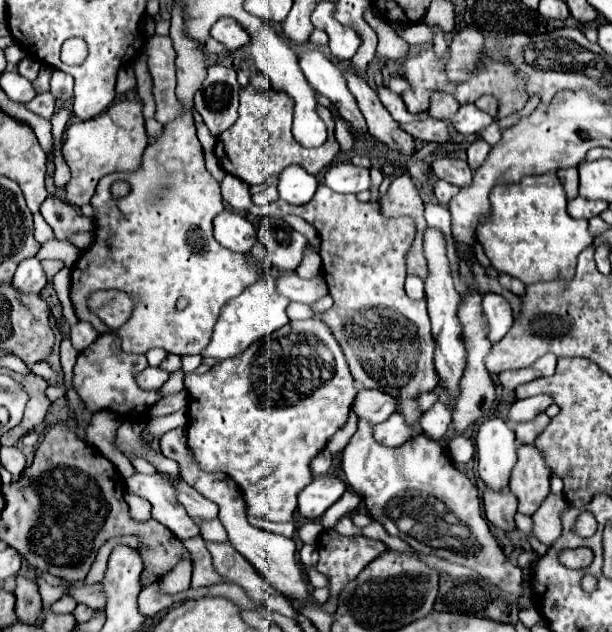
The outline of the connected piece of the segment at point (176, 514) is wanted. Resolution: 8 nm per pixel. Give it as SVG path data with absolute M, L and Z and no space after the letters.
M133 474L127 478L127 492L149 500L153 506L153 520L169 528L179 540L189 540L199 534L195 522L175 500L175 488L159 474Z

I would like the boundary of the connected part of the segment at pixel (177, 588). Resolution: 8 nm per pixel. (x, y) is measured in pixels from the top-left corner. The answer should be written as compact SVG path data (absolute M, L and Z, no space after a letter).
M183 560L180 561L160 581L160 591L165 594L176 594L185 591L190 587L192 577L192 564Z

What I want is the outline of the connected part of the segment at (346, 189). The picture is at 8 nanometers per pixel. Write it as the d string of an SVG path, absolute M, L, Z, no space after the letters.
M337 162L325 172L325 184L341 194L357 194L369 188L369 170L353 162Z

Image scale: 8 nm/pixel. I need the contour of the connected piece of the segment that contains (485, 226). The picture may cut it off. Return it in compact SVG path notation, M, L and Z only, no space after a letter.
M555 174L525 176L519 184L497 184L491 190L489 200L491 200L491 216L479 228L479 242L485 250L485 256L491 260L493 268L519 278L523 284L551 282L551 280L569 282L575 276L577 256L583 248L593 244L593 236L587 230L587 220L575 220L567 214L565 190Z

